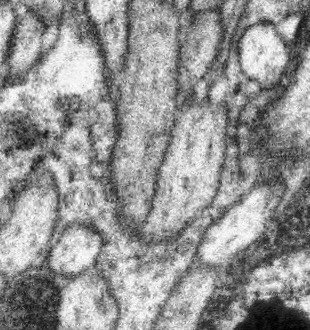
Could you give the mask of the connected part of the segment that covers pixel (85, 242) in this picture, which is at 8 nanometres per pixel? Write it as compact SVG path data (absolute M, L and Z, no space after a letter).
M74 222L66 228L58 242L51 247L46 260L47 266L52 272L60 272L64 276L76 276L76 274L86 272L86 268L95 264L101 251L100 246L102 246L102 238L94 230L86 228L86 224Z

